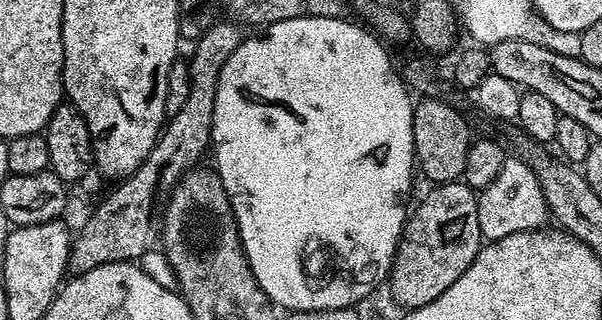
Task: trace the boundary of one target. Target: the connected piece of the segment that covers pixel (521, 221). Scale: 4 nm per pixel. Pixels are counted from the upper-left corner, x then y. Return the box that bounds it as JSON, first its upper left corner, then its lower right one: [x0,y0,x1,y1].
[477,157,550,241]

